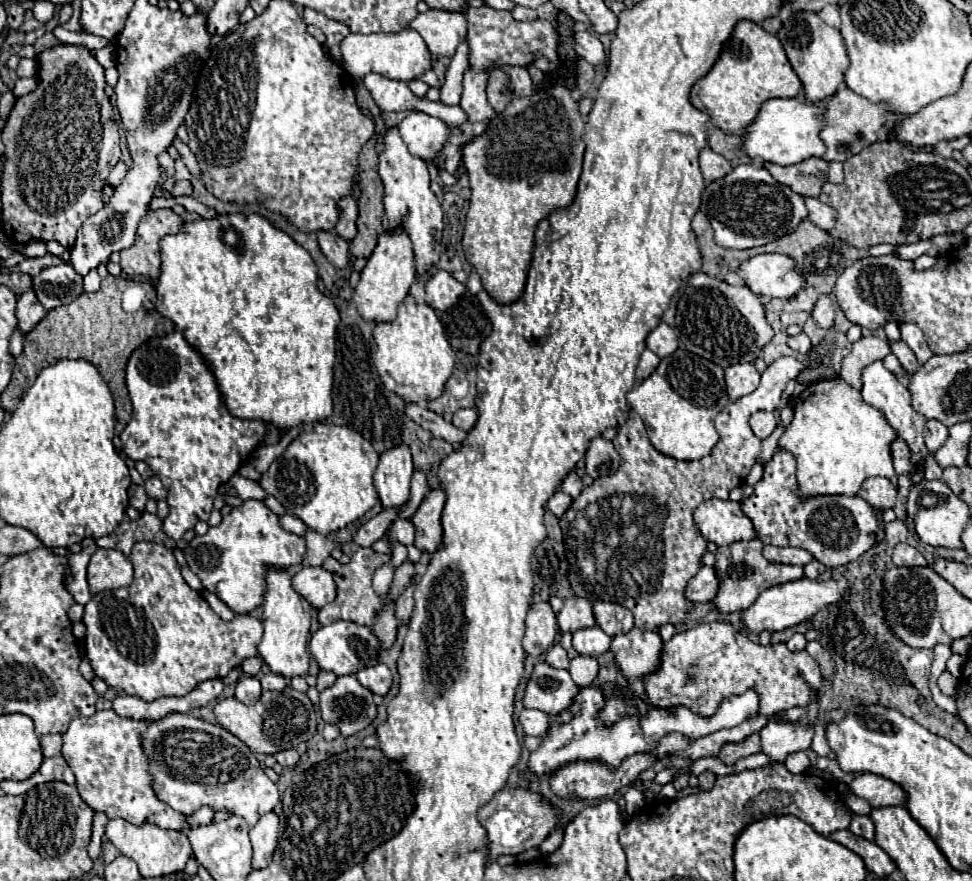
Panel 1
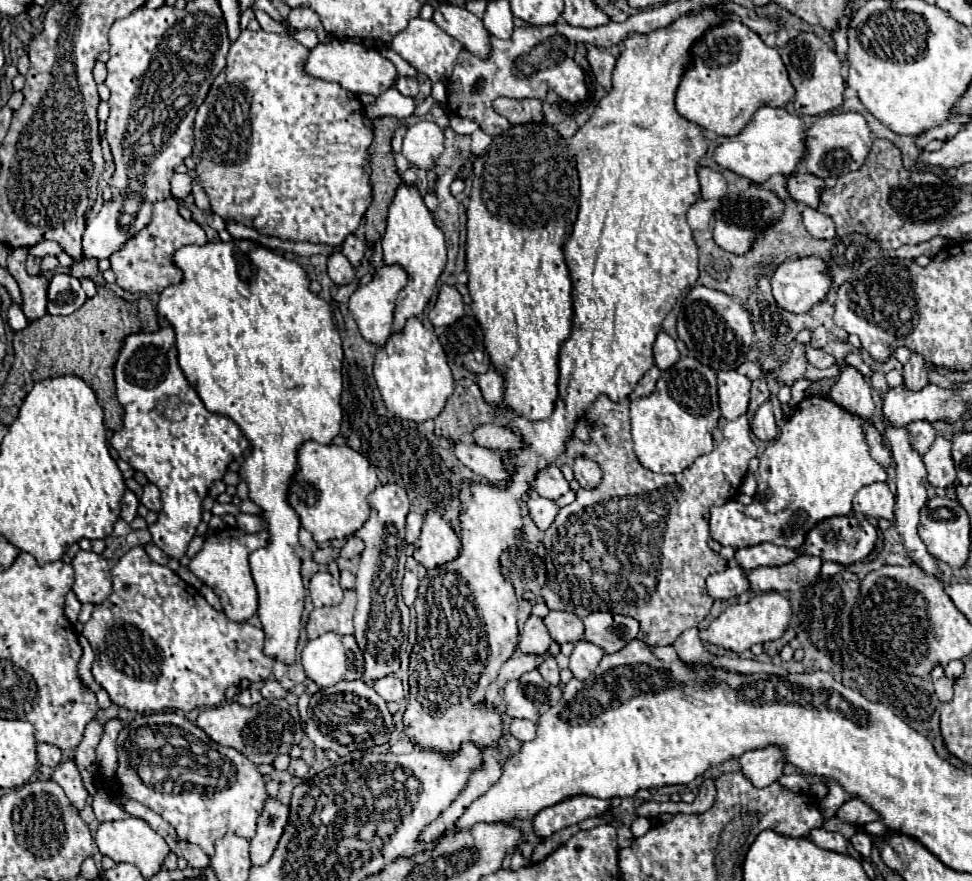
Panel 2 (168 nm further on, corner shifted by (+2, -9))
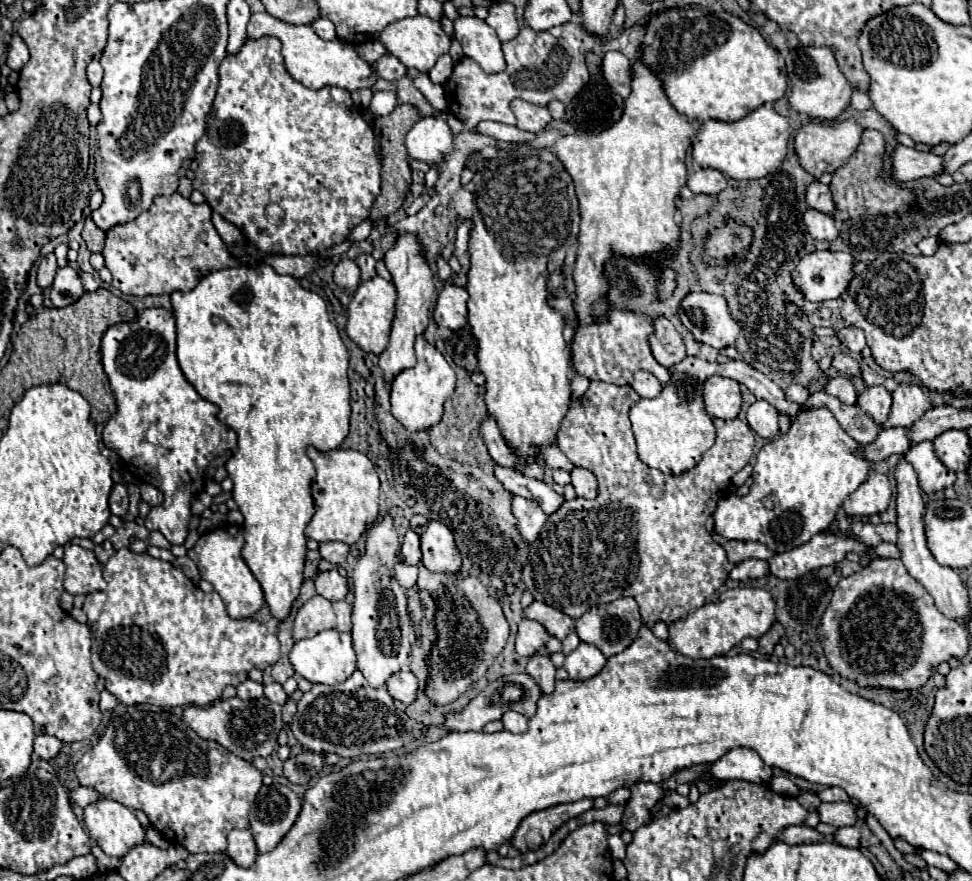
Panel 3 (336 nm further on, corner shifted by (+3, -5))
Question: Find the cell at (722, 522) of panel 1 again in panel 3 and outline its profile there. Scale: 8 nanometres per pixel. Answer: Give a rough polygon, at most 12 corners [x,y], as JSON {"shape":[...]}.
{"shape":[[828,408],[758,452],[712,514],[774,552],[834,522],[872,464]]}

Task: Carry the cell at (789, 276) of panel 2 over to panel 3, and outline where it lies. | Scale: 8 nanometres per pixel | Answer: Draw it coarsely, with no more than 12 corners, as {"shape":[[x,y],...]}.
{"shape":[[812,252],[792,272],[808,302],[846,292],[848,252]]}

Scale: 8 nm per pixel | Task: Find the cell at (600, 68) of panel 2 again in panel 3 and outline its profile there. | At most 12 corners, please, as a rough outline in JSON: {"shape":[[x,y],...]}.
{"shape":[[606,52],[600,68],[608,86],[630,94],[630,60]]}

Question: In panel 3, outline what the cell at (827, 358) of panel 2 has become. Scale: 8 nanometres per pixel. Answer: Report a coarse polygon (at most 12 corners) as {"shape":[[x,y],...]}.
{"shape":[[838,350],[832,366],[848,376],[860,374],[854,358]]}

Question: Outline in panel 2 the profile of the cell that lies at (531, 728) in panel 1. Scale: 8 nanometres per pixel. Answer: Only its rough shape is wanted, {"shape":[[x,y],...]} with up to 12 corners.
{"shape":[[513,720],[511,734],[529,742],[535,738],[535,722]]}

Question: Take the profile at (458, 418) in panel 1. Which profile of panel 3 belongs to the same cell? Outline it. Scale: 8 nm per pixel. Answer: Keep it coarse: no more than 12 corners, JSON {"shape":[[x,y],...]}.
{"shape":[[556,444],[540,446],[540,458],[548,468],[564,468],[574,464],[560,452]]}

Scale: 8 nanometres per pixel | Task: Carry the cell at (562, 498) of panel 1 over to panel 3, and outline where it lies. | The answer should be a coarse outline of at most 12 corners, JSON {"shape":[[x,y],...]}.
{"shape":[[512,498],[520,534],[534,542],[546,522],[544,510],[528,498]]}

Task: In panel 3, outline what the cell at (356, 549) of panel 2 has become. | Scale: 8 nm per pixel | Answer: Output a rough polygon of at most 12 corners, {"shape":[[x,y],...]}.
{"shape":[[322,542],[322,558],[342,566],[350,546],[344,542]]}

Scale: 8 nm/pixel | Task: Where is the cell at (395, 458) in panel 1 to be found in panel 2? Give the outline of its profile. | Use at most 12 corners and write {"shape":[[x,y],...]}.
{"shape":[[369,496],[355,574],[365,682],[399,670],[411,614],[401,598],[409,498]]}

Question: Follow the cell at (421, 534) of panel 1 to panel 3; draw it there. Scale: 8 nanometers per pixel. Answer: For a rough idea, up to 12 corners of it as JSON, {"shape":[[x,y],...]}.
{"shape":[[436,520],[420,536],[422,564],[458,572],[460,550]]}

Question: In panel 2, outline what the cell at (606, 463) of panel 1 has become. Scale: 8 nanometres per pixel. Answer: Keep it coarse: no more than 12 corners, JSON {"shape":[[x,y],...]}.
{"shape":[[589,458],[573,462],[575,480],[581,488],[597,488],[601,468]]}

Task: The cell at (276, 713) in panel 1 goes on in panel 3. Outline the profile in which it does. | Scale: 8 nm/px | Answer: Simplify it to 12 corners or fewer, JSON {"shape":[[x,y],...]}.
{"shape":[[266,696],[188,706],[182,720],[252,762],[276,748],[282,706]]}

